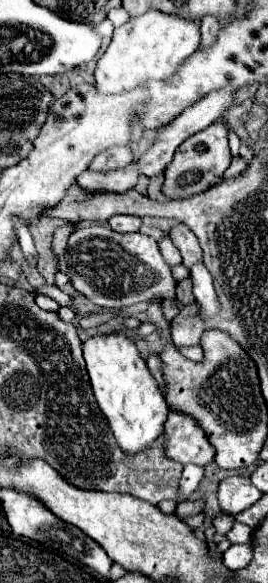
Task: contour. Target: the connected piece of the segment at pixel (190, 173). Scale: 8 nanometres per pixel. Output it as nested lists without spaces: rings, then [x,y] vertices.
[[[217,120],[205,130],[193,134],[187,138],[175,152],[173,162],[165,170],[165,184],[163,184],[163,194],[169,200],[179,200],[179,198],[191,198],[193,194],[199,194],[207,190],[209,186],[217,184],[223,178],[223,172],[231,164],[231,154],[229,154],[229,142],[227,142],[229,128],[225,122]]]

